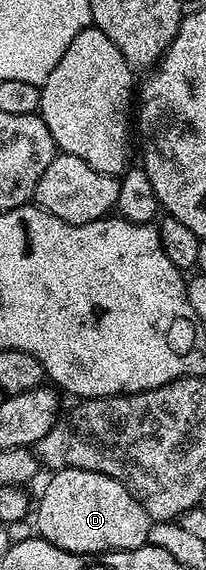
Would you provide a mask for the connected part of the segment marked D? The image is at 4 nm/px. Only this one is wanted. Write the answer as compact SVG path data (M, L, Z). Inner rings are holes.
M62 467L52 474L53 478L45 485L45 490L41 493L41 502L36 502L35 517L37 513L37 529L36 532L44 541L49 541L55 547L59 547L68 553L126 553L132 549L140 549L142 545L149 540L149 527L151 519L147 515L147 511L137 502L131 495L131 491L127 491L127 487L123 487L123 483L119 483L115 479L111 479L107 475L99 475L95 471L87 471L86 469L74 469L72 467Z

